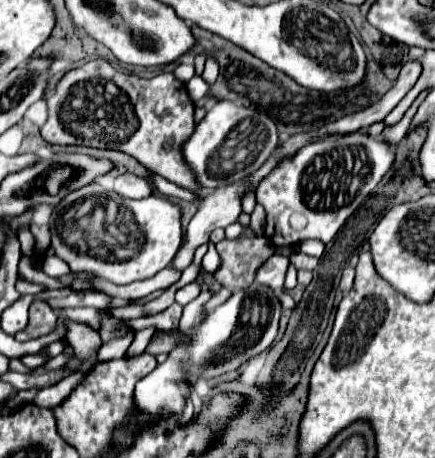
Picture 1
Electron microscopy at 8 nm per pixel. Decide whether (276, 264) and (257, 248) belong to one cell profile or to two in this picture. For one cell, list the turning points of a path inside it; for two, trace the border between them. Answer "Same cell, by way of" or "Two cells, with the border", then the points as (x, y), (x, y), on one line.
Two cells, with the border (254, 282), (255, 272), (277, 251)

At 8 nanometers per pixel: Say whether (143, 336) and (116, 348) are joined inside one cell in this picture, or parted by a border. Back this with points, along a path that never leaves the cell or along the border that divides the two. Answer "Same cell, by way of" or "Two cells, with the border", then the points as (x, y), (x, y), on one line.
Two cells, with the border (124, 358), (125, 352), (127, 351), (127, 349), (129, 348), (129, 346), (135, 338), (135, 332)

